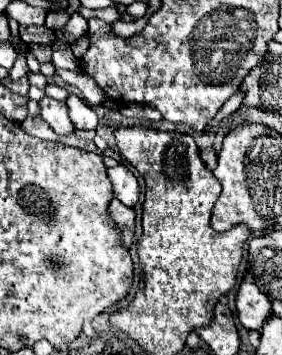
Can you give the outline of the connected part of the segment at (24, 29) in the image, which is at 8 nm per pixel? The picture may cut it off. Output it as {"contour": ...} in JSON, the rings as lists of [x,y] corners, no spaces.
{"contour":[[[20,26],[19,33],[21,39],[26,44],[41,43],[51,45],[55,40],[54,31],[43,26]]]}

